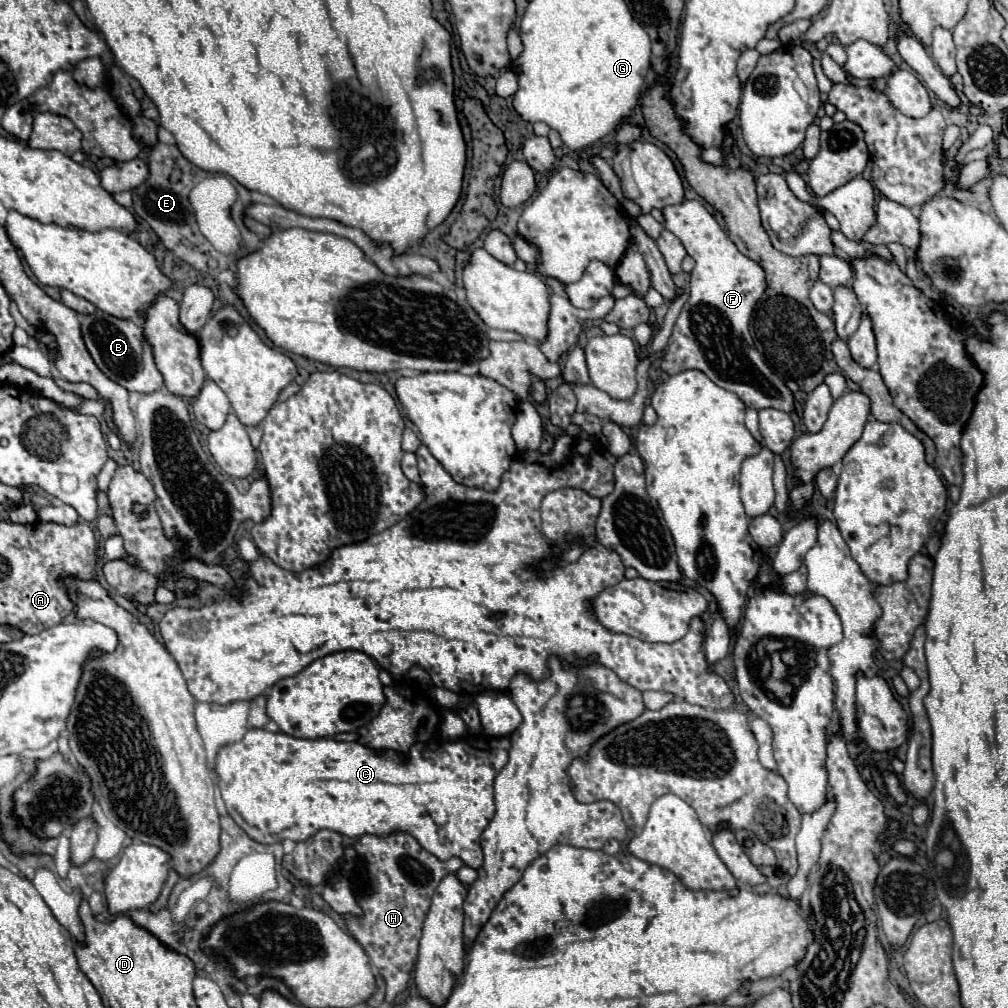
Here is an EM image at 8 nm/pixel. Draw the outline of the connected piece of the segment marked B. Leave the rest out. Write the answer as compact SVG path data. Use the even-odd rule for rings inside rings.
M85 315L81 317L81 333L83 341L87 345L89 355L93 357L95 365L115 383L123 385L129 393L153 393L163 385L163 377L157 371L155 363L149 359L143 359L143 353L149 351L149 345L143 337L143 329L129 321L129 319L117 319L111 315Z

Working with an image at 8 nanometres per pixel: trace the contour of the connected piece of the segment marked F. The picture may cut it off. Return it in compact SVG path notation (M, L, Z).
M683 201L679 205L665 207L663 215L665 229L681 239L697 265L691 271L691 297L683 305L673 335L663 351L661 369L667 375L675 375L685 369L699 369L715 385L737 393L747 407L773 407L793 413L791 389L765 365L763 357L753 347L753 337L749 333L751 313L765 289L763 267L739 253L735 243L729 241L725 231L699 201Z

